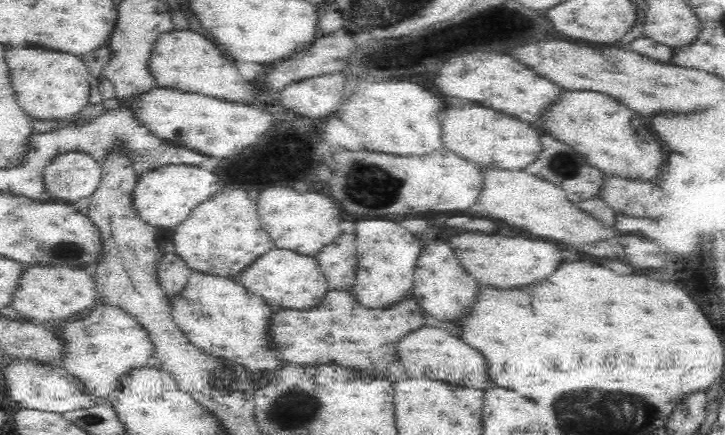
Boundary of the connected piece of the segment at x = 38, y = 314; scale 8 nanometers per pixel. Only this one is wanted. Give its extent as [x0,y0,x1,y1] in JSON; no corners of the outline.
[14,264,97,322]

